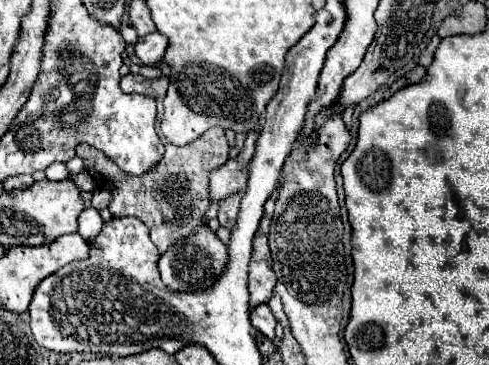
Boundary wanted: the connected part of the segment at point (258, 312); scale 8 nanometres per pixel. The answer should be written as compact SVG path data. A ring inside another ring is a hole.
M261 304L253 308L250 312L250 321L253 327L269 339L275 337L277 321L267 304Z

